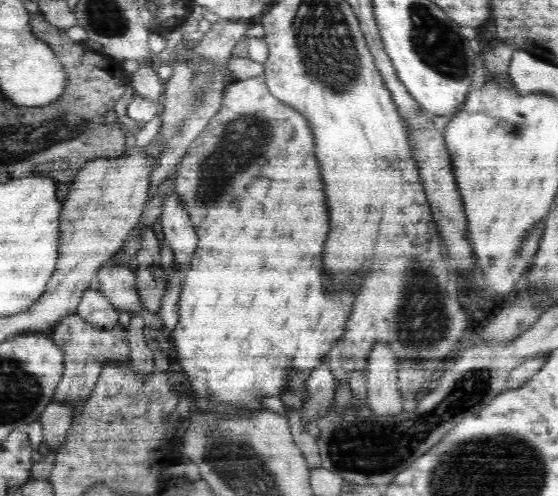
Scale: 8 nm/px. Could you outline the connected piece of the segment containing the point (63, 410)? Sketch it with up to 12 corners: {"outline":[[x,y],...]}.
{"outline":[[48,405],[38,422],[44,447],[60,449],[73,424],[73,406]]}

